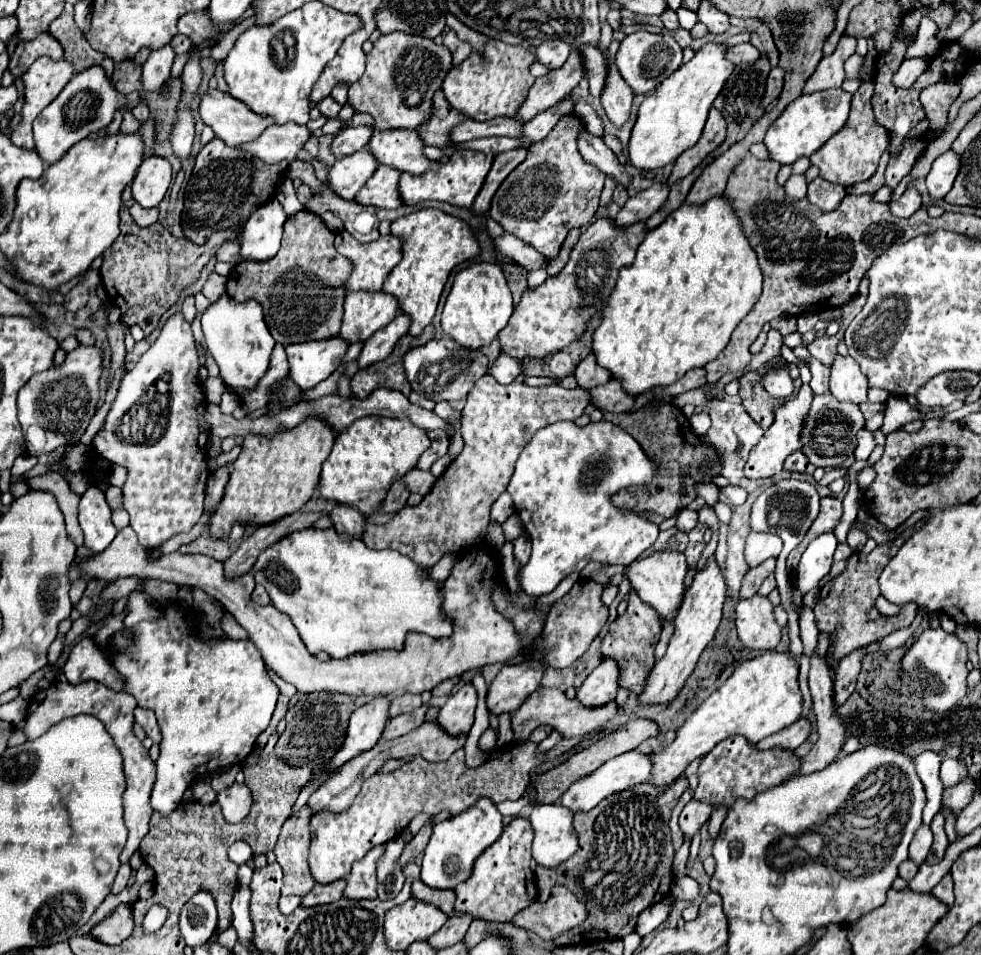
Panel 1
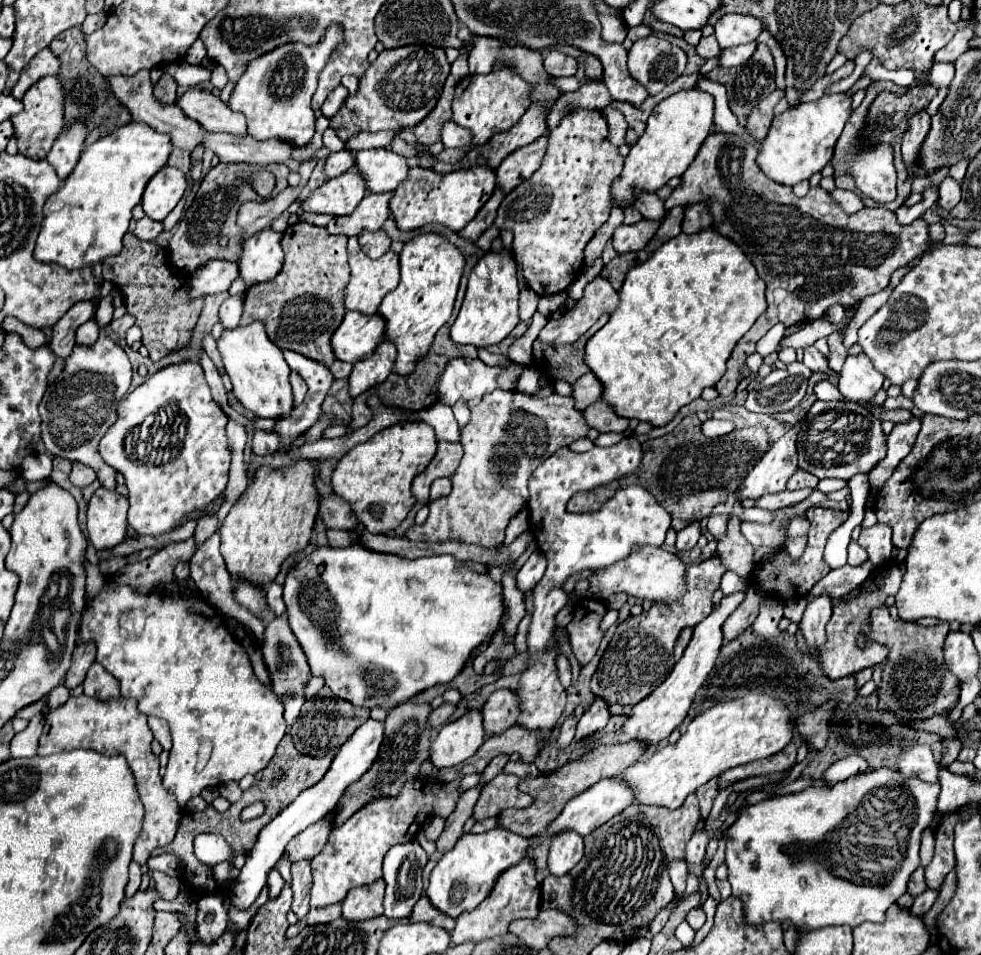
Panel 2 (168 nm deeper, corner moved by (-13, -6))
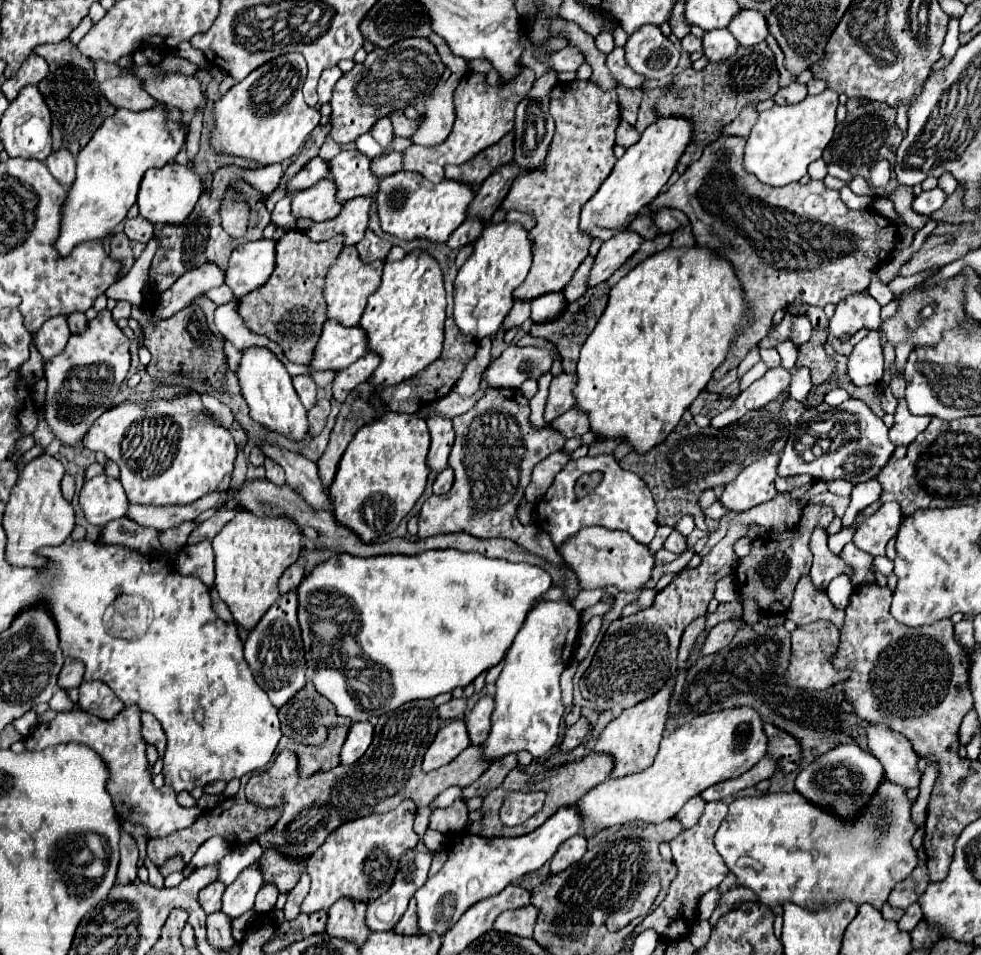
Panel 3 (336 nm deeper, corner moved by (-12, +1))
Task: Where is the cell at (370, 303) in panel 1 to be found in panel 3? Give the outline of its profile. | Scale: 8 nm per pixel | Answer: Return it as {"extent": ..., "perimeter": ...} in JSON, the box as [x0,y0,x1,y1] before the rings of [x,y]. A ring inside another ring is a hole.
{"extent":[310,320,368,372],"perimeter":[[[328,320],[324,324],[324,330],[310,366],[316,370],[340,372],[342,368],[354,364],[366,352],[368,348],[364,348],[364,332],[360,332],[360,326],[344,328],[342,324]]]}

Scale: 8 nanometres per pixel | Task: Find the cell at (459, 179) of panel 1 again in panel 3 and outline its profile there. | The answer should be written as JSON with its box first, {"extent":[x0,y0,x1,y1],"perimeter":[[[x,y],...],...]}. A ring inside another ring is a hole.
{"extent":[376,170,476,242],"perimeter":[[[400,170],[382,178],[376,206],[384,232],[394,234],[400,240],[430,238],[434,242],[446,242],[448,236],[466,220],[472,196],[476,196],[476,188],[468,188],[468,184],[456,184],[456,180],[432,184],[430,180],[424,180],[420,172]]]}

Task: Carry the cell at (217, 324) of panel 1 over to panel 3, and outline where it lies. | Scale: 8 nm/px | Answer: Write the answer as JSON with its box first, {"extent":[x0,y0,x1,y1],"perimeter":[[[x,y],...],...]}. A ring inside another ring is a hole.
{"extent":[236,346,308,440],"perimeter":[[[250,346],[250,348],[244,348],[240,354],[242,354],[242,358],[240,358],[236,376],[240,382],[242,396],[250,408],[252,420],[256,420],[258,424],[262,424],[270,430],[284,434],[290,440],[302,440],[308,432],[306,408],[300,404],[300,400],[296,396],[296,390],[292,386],[292,378],[288,374],[286,366],[268,348]]]}

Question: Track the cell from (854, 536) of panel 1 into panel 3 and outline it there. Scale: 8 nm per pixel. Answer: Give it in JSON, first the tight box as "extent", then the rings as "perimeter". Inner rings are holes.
{"extent":[854,502,900,556],"perimeter":[[[886,502],[876,514],[866,518],[864,524],[856,528],[854,544],[872,556],[882,556],[888,540],[898,532],[900,522],[900,504]]]}

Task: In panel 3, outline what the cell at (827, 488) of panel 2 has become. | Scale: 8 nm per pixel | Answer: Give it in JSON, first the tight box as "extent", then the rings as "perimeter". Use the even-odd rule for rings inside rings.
{"extent":[828,480,852,496],"perimeter":[[[828,480],[828,490],[834,494],[842,494],[842,496],[850,496],[852,492],[852,484],[848,480]]]}

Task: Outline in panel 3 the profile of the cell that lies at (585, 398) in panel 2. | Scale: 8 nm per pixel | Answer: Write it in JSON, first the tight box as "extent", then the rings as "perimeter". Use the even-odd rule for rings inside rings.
{"extent":[544,374,576,422],"perimeter":[[[560,374],[552,380],[548,402],[546,402],[546,412],[544,412],[546,422],[552,422],[556,416],[576,406],[576,396],[572,396],[574,386],[576,386],[574,374]]]}

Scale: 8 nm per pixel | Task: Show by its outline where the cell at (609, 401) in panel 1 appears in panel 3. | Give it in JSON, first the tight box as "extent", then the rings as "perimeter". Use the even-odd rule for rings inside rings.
{"extent":[552,408,590,438],"perimeter":[[[572,408],[572,410],[568,410],[566,414],[558,416],[558,418],[552,422],[552,426],[558,428],[566,438],[582,436],[582,434],[586,434],[586,432],[590,430],[586,412],[580,412],[578,408]]]}

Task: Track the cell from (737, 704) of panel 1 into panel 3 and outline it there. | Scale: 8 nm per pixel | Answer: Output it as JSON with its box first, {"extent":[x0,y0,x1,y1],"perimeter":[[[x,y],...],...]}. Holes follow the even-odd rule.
{"extent":[578,706,768,838],"perimeter":[[[752,706],[726,708],[724,712],[700,714],[692,722],[680,726],[670,736],[662,738],[660,750],[652,766],[634,776],[620,780],[604,780],[578,802],[584,816],[582,834],[590,838],[596,830],[624,824],[632,820],[662,822],[680,812],[680,808],[708,786],[736,778],[752,768],[768,752],[768,736],[764,736],[764,720]]]}

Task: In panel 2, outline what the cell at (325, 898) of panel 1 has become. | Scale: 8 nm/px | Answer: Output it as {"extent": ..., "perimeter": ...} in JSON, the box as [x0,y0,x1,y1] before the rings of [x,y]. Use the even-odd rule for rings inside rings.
{"extent":[299,903,341,925],"perimeter":[[[341,903],[337,907],[321,907],[321,909],[309,909],[307,917],[299,921],[301,925],[325,925],[341,917]]]}

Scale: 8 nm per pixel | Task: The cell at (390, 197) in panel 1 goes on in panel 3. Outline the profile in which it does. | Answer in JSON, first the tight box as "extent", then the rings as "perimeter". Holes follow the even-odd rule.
{"extent":[306,196,374,244],"perimeter":[[[370,196],[348,200],[348,204],[344,204],[342,212],[336,218],[320,222],[320,224],[312,224],[306,230],[306,234],[314,242],[322,242],[336,234],[344,234],[346,236],[344,244],[358,244],[364,238],[364,232],[368,228],[368,216],[370,216],[372,202],[374,198]]]}

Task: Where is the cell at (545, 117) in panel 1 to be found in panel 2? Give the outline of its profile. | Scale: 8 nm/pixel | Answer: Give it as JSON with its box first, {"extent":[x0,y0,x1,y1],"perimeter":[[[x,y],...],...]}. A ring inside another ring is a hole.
{"extent":[495,139,547,195],"perimeter":[[[535,139],[529,147],[523,147],[521,151],[515,151],[513,155],[507,155],[503,163],[495,169],[497,187],[507,195],[513,191],[519,183],[529,179],[533,171],[541,165],[541,159],[545,155],[547,139]]]}

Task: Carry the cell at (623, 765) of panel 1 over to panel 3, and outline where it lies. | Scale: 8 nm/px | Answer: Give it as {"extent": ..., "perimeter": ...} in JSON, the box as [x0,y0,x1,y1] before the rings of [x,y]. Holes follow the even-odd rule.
{"extent":[416,804,580,936],"perimeter":[[[576,804],[572,806],[564,806],[558,812],[554,812],[540,828],[536,828],[530,834],[518,836],[518,838],[482,838],[482,836],[462,836],[460,842],[452,844],[448,848],[448,860],[444,862],[444,866],[440,868],[438,874],[434,874],[432,878],[426,880],[426,884],[416,892],[416,902],[418,902],[418,918],[420,918],[420,934],[428,934],[428,932],[438,932],[440,936],[452,928],[458,918],[476,902],[494,896],[498,892],[502,892],[510,882],[516,882],[522,874],[534,872],[538,870],[546,860],[550,860],[558,846],[568,840],[570,836],[580,832],[580,812],[576,812]]]}

